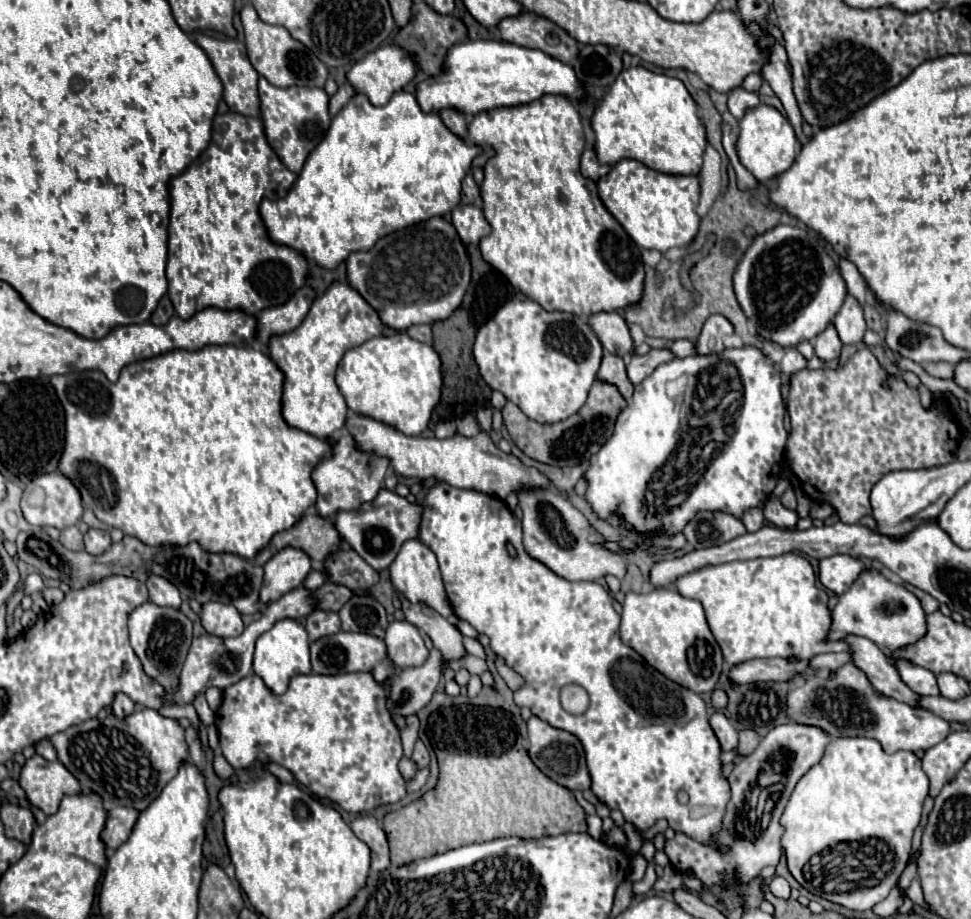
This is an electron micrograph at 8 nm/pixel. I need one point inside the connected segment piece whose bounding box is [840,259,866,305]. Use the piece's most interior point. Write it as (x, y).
(856, 287)

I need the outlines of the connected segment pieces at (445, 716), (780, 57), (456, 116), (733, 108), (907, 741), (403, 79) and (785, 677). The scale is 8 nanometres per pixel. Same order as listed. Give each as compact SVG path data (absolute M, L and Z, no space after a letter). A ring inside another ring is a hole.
M496 681L496 687L486 695L490 703L498 705L458 703L440 707L428 715L426 735L432 741L440 775L434 789L384 817L394 865L406 865L418 857L430 857L474 841L492 841L494 837L544 837L586 831L586 813L574 795L550 781L530 761L522 745L522 735L508 717L512 715L512 691L502 681ZM468 705L472 709L464 711L462 707ZM474 707L488 707L492 715L476 715ZM396 819L410 823L396 823Z
M766 35L766 37L770 37L770 45L772 45L774 51L770 55L770 61L764 65L762 75L770 83L772 91L778 95L778 99L782 101L782 105L786 109L786 115L788 115L794 131L796 131L796 137L802 143L804 141L804 137L802 137L802 115L800 115L796 97L792 93L792 77L786 69L786 51L772 35Z
M444 109L444 111L440 111L438 115L440 115L440 119L444 121L444 125L446 125L454 135L458 135L460 139L466 139L466 121L464 121L464 117L462 117L456 109Z
M738 87L734 91L728 93L728 111L736 117L736 119L742 119L742 113L750 107L756 107L760 101L758 101L758 95L756 93L750 93L746 91L744 87Z
M850 663L838 669L838 677L808 677L804 685L792 689L788 697L788 715L790 721L822 725L832 737L872 737L880 741L886 753L902 749L926 751L950 733L950 723L934 717L934 713L922 713L922 709L914 709L890 697L878 697L870 681Z
M386 45L386 47L380 47L372 53L368 53L358 63L354 63L354 67L346 73L346 79L356 89L356 93L368 95L370 103L380 107L380 105L386 105L386 101L396 91L400 91L404 85L408 85L414 79L414 75L416 75L414 61L410 61L410 57L406 57L406 53L402 53L402 49L398 49L396 45Z
M754 659L742 665L736 665L728 671L730 681L734 683L754 683L754 681L794 681L800 673L810 667L810 661L802 659Z

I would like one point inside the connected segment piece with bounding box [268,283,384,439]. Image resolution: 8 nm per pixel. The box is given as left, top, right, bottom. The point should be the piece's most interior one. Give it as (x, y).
(308, 356)

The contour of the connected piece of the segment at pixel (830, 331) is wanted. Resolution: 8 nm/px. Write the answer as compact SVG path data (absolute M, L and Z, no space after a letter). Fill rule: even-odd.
M830 325L826 331L822 331L814 339L814 351L816 351L816 357L820 357L824 363L838 359L840 351L842 351L842 343L838 341L838 333L836 333L834 325Z

